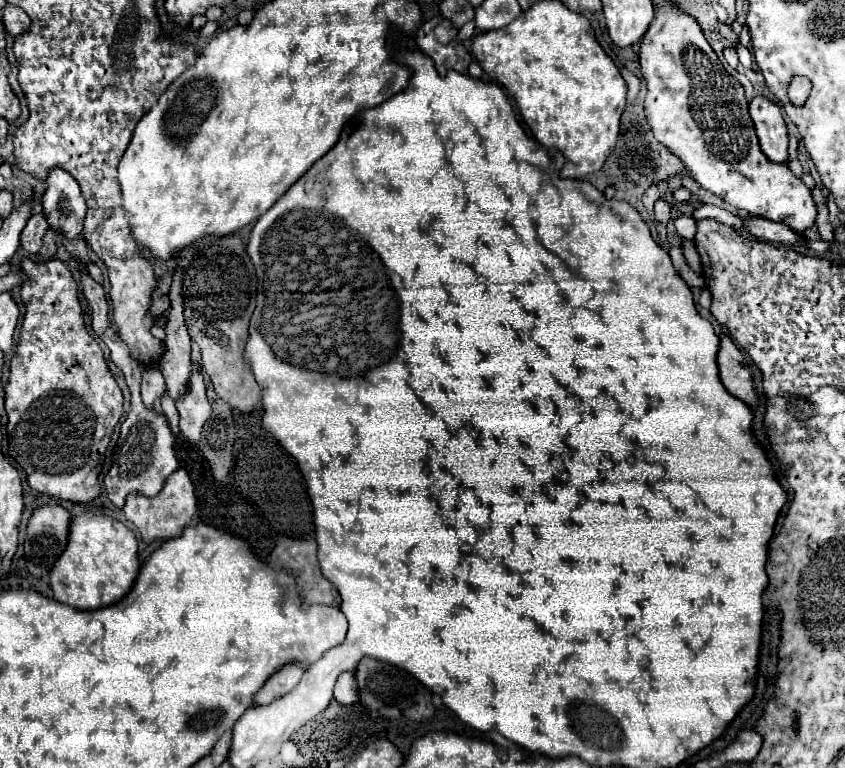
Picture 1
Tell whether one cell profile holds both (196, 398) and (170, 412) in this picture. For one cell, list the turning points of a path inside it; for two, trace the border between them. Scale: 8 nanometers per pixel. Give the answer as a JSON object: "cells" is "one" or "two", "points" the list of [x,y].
{"cells":"two","points":[[175,403],[176,408],[179,412],[179,427],[181,430],[180,435]]}

